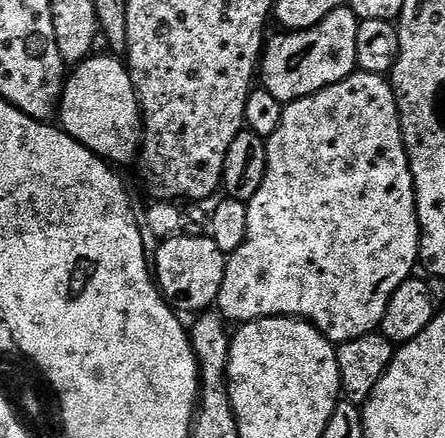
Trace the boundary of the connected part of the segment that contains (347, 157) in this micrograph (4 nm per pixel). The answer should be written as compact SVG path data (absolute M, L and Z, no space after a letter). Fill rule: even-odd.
M349 74L331 86L325 86L307 98L289 103L282 111L280 128L271 138L266 139L266 171L264 184L260 184L260 192L252 196L248 203L248 236L236 252L226 260L224 284L220 284L220 296L216 310L227 323L245 324L257 318L305 318L318 329L327 340L335 344L351 342L365 334L373 334L382 325L382 317L388 308L388 300L392 300L392 292L404 284L415 273L414 265L420 262L418 239L418 213L414 199L414 177L410 171L410 161L404 148L398 105L394 99L394 87L381 74ZM386 109L386 118L378 114Z

